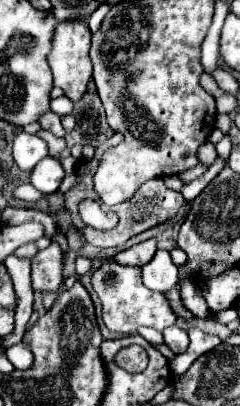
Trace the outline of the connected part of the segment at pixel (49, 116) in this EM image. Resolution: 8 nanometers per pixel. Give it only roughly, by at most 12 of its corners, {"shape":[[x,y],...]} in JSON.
{"shape":[[44,112],[42,128],[60,136],[66,134],[60,116],[54,112]]}

